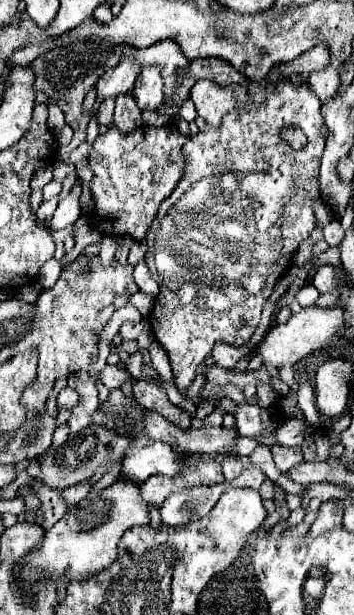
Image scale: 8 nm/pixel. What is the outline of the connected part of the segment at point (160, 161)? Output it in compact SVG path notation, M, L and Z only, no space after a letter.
M115 124L107 134L99 134L89 152L89 168L93 170L91 192L95 196L95 226L109 236L129 234L143 240L147 228L157 216L159 204L175 190L183 178L185 156L183 144L187 136L179 134L175 126L139 126L123 134Z

